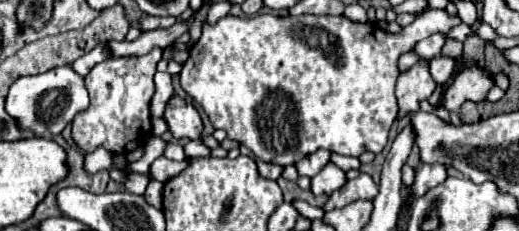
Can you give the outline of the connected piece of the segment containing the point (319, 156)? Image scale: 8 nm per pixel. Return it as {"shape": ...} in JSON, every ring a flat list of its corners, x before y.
{"shape":[[319,149,317,153,313,153,313,155,309,155,309,157,305,157,305,159,301,159,295,167,297,167,297,171,299,171,299,175,307,175,307,177,315,177,327,163,329,163,329,157,331,157,331,153,329,151,323,151,323,149]]}

